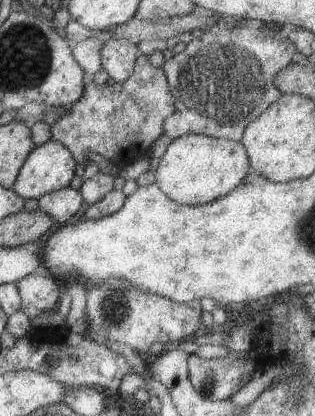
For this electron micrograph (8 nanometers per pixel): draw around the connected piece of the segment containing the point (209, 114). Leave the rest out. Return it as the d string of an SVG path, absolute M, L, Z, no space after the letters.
M213 25L203 32L203 36L190 41L182 52L165 59L159 66L174 100L173 112L165 118L163 123L164 134L171 140L179 135L195 133L218 139L240 141L247 123L281 96L282 92L273 84L273 77L278 70L292 62L296 48L287 37L279 34L277 27L271 25L269 29L265 27L259 30L245 25L238 29L225 29L220 25Z

